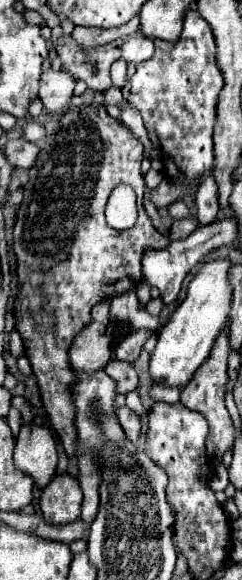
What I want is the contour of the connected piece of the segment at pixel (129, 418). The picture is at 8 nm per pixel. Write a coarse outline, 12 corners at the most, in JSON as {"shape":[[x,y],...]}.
{"shape":[[128,407],[118,419],[130,441],[138,441],[142,419]]}

